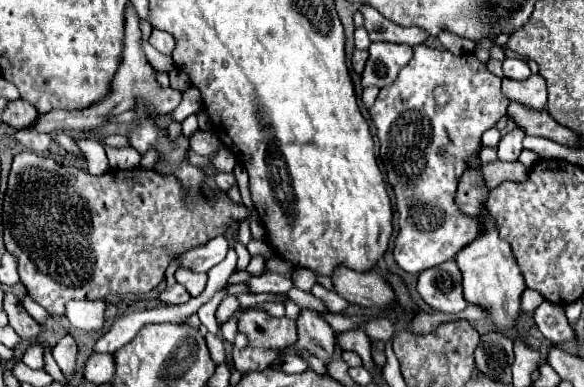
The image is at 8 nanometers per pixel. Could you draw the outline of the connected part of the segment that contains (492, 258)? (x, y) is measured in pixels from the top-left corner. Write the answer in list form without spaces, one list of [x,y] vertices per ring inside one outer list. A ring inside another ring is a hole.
[[[487,211],[479,215],[483,221],[483,237],[479,241],[473,241],[461,253],[457,253],[455,261],[463,273],[463,291],[465,291],[465,301],[479,305],[487,317],[497,325],[499,331],[515,327],[521,311],[521,293],[525,291],[525,281],[523,275],[513,259],[511,247],[499,239],[499,233],[495,233],[495,223],[491,217],[487,217]]]

